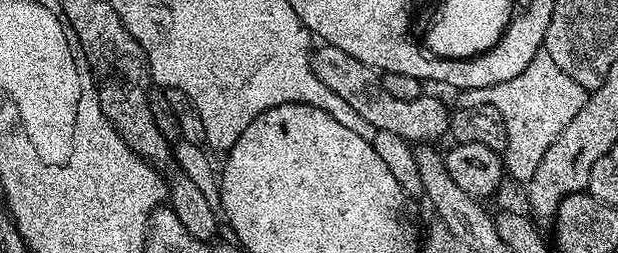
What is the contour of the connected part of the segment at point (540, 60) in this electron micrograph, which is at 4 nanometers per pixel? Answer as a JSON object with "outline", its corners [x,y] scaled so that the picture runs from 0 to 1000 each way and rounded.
{"outline":[[[874,198],[864,237],[858,237],[858,269],[845,285],[845,300],[832,300],[832,316],[819,316],[814,332],[799,332],[793,348],[754,356],[743,375],[744,419],[791,419],[812,443],[812,474],[819,490],[822,581],[812,601],[816,668],[824,708],[851,727],[864,696],[871,648],[877,648],[877,617],[890,569],[935,458],[945,419],[948,360],[922,316],[903,253],[896,253],[892,221]]]}

